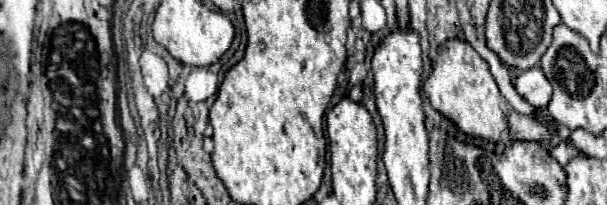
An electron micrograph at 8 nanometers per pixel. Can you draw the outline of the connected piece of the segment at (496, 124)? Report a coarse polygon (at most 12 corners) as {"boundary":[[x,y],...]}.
{"boundary":[[464,38],[422,88],[464,134],[498,142],[506,100]]}

